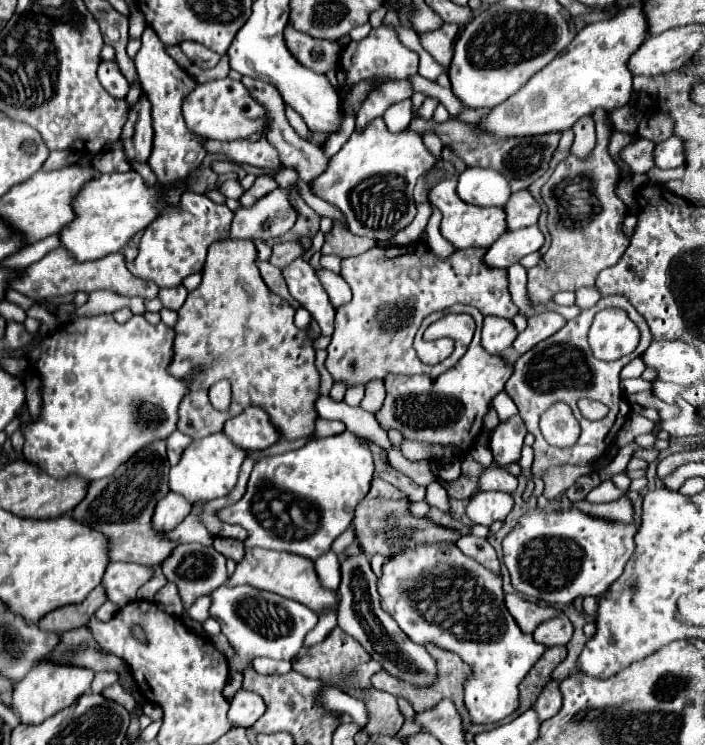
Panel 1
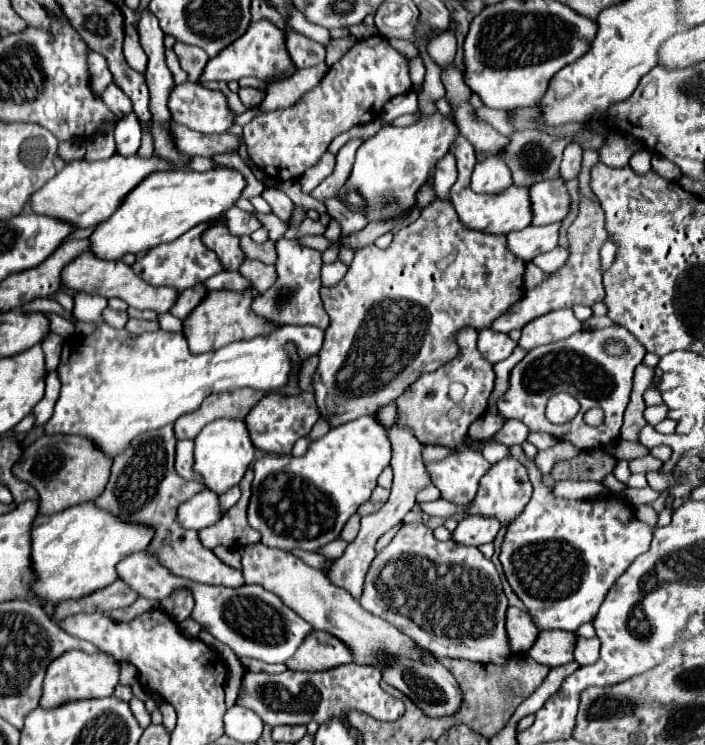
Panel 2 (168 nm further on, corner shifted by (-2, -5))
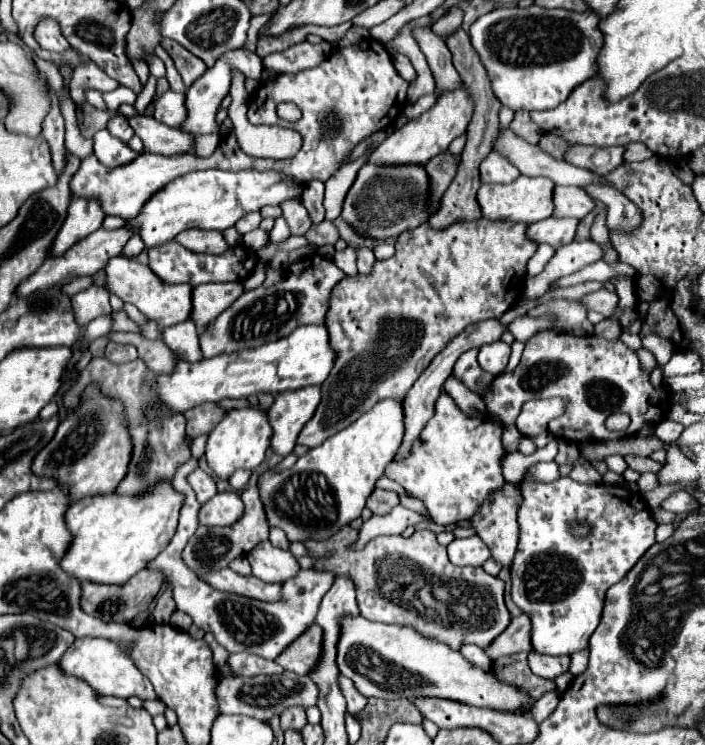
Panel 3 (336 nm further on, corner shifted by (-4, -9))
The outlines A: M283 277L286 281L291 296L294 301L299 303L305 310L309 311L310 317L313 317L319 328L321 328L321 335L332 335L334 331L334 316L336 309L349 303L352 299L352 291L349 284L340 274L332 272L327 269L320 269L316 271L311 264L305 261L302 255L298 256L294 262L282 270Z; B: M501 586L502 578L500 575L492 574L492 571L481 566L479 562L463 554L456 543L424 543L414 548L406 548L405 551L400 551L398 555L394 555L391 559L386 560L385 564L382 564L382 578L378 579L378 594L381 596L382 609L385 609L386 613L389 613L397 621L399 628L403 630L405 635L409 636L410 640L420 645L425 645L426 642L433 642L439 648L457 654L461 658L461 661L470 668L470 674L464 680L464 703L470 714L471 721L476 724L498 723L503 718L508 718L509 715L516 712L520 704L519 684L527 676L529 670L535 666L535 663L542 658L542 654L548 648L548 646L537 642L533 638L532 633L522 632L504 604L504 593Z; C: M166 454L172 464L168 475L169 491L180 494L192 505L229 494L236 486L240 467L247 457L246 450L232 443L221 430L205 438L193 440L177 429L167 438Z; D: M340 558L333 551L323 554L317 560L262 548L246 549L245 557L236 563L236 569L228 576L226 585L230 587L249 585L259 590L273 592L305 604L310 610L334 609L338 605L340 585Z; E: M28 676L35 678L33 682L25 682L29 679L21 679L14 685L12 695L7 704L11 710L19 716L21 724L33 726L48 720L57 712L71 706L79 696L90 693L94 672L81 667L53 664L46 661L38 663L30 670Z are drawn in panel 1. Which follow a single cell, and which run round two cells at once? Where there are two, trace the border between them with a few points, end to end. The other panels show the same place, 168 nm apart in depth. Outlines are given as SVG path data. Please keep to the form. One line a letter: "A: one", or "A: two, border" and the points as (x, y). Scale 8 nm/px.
A: two, border (317, 271), (320, 284), (324, 288), (330, 304), (335, 309)
B: one
C: two, border (193, 441), (184, 449), (176, 463), (172, 465)
D: two, border (314, 561), (313, 567), (318, 581), (325, 588), (337, 593)
E: one

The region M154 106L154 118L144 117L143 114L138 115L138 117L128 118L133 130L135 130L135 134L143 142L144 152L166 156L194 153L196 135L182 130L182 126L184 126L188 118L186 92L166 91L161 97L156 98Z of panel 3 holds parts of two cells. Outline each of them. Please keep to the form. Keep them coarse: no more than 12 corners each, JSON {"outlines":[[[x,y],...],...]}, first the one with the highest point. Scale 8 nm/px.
{"outlines":[[[169,90],[154,102],[154,118],[182,128],[186,92]],[[152,117],[128,118],[144,152],[194,153],[196,135]]]}

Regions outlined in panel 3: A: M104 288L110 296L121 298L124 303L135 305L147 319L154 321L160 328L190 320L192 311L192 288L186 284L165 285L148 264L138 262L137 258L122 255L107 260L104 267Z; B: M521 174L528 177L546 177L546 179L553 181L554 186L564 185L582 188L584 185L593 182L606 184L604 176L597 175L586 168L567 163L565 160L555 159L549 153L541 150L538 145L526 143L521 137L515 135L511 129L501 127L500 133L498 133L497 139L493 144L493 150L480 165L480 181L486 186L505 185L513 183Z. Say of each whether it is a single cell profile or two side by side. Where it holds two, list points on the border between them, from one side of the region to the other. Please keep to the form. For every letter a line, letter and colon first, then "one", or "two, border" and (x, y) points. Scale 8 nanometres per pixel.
A: one
B: two, border (493, 150), (504, 156), (522, 173)

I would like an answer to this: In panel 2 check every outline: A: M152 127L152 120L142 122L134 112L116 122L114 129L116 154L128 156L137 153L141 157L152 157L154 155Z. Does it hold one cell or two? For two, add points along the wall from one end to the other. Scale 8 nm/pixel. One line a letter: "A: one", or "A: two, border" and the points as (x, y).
A: two, border (141, 121), (139, 123), (141, 138), (136, 150), (137, 152)

